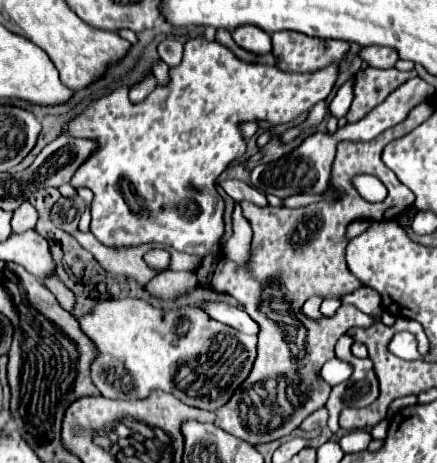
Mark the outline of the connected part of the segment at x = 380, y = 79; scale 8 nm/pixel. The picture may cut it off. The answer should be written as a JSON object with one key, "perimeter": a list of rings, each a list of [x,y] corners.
{"perimeter":[[[367,67],[367,71],[361,71],[355,81],[355,99],[351,103],[347,119],[351,123],[363,119],[371,109],[375,109],[389,93],[393,93],[399,85],[413,79],[415,71],[397,71],[393,69],[375,69]]]}

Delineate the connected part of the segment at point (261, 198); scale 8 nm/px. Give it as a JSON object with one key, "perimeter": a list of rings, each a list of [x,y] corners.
{"perimeter":[[[229,179],[223,183],[225,191],[229,197],[233,197],[235,201],[251,201],[255,205],[267,205],[267,199],[265,194],[260,193],[251,185],[245,183],[245,181],[239,181],[239,179]]]}

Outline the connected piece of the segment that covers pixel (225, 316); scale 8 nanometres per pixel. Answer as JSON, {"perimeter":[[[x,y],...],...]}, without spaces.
{"perimeter":[[[205,301],[205,303],[201,303],[201,309],[215,321],[221,321],[241,333],[257,335],[257,323],[239,307],[233,307],[223,301]]]}

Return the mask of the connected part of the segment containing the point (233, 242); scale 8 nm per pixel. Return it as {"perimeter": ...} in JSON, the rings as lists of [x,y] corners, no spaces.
{"perimeter":[[[235,203],[231,219],[233,219],[233,235],[223,243],[223,255],[237,263],[249,261],[249,245],[253,231],[249,222],[243,217],[239,203]]]}

